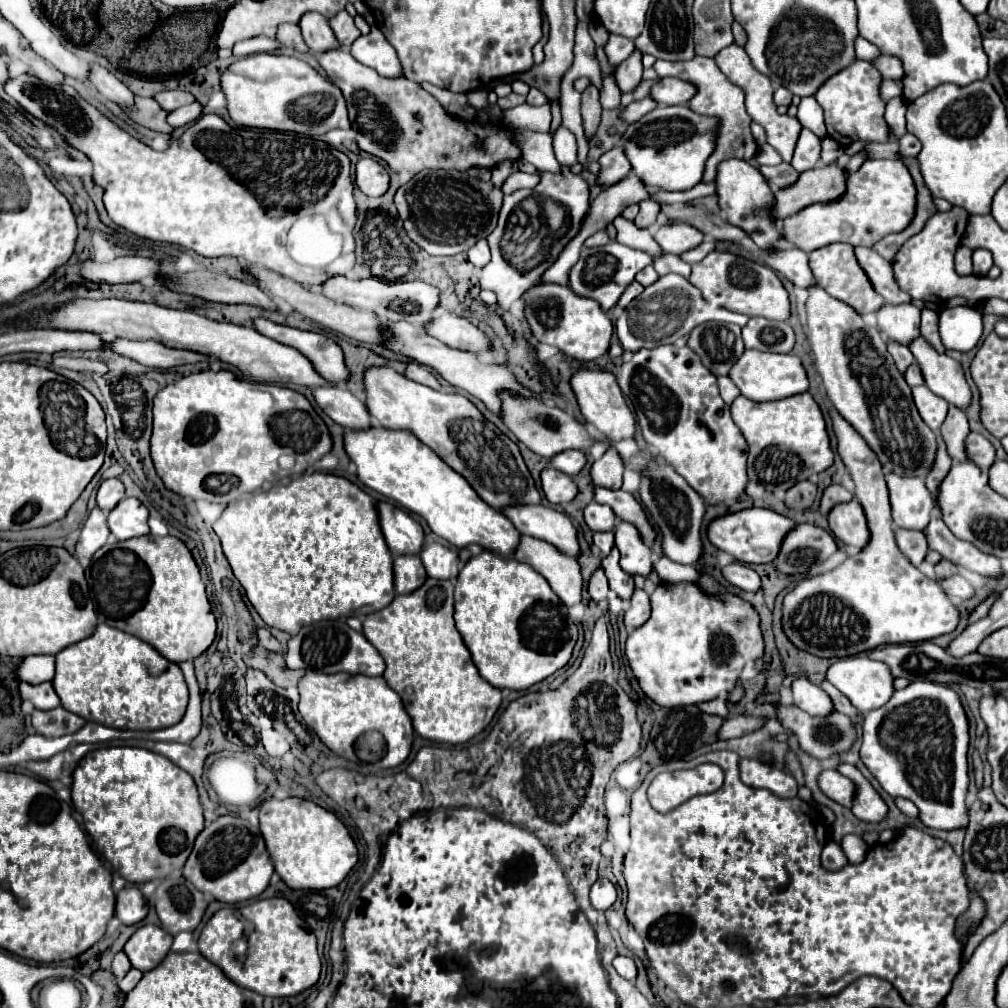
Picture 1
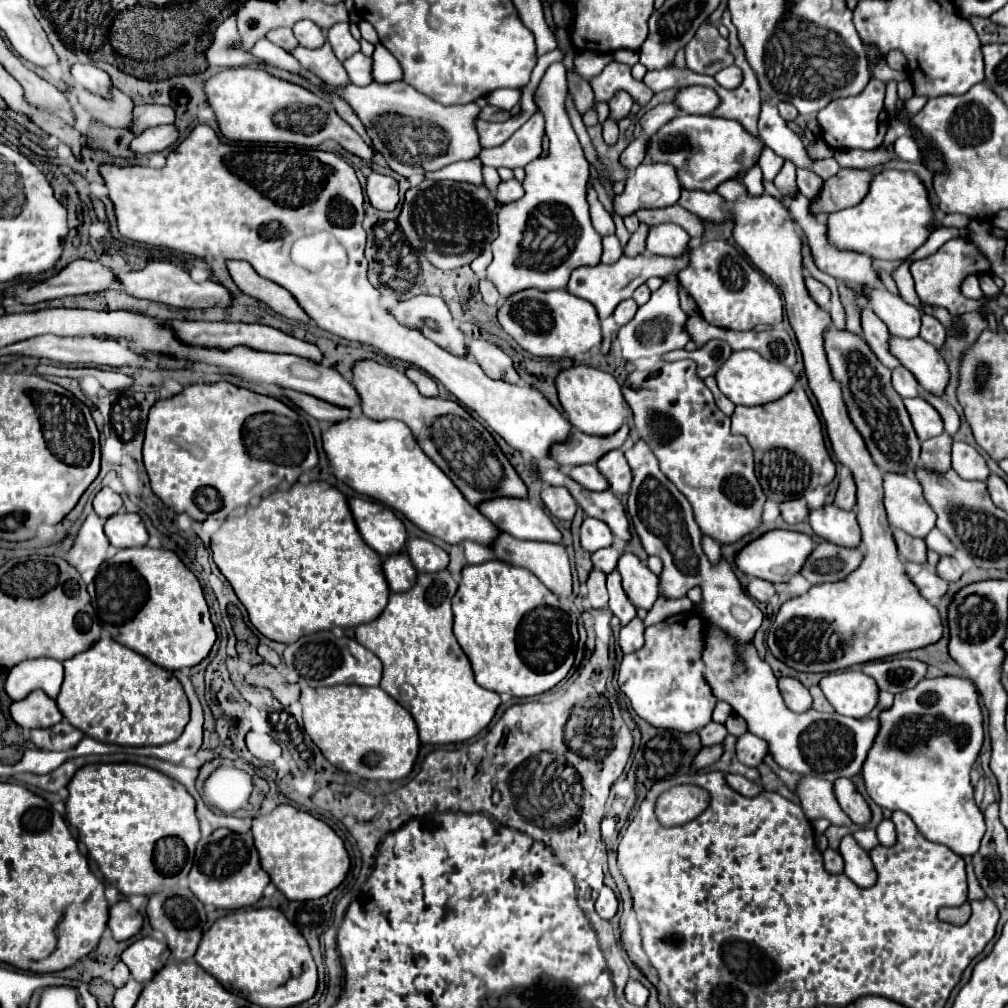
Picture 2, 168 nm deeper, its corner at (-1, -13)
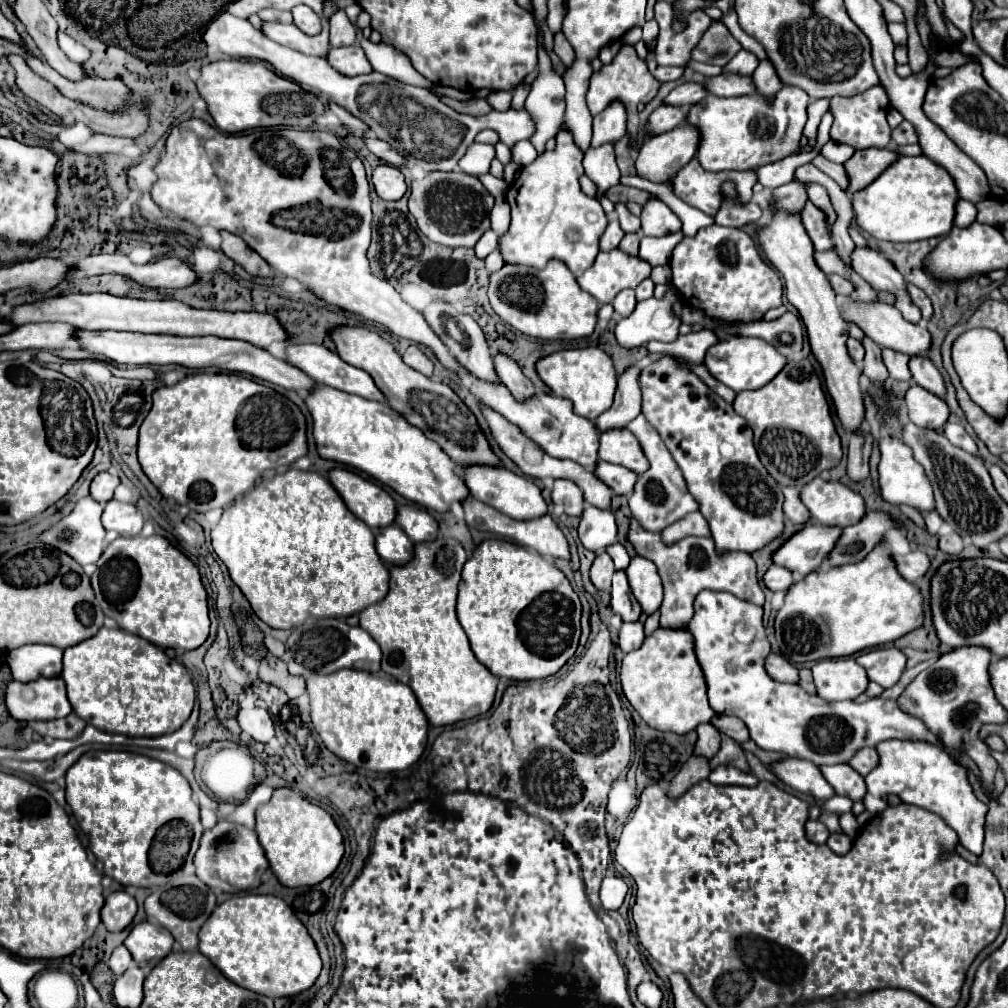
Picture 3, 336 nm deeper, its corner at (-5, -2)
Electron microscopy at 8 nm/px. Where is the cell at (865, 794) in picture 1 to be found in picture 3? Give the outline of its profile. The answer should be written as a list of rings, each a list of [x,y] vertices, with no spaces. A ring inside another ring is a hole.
[[[833,764],[833,766],[821,766],[819,768],[825,780],[833,786],[835,794],[847,796],[853,800],[852,813],[857,816],[861,814],[863,796],[865,796],[865,780],[861,774],[857,774],[849,764]]]

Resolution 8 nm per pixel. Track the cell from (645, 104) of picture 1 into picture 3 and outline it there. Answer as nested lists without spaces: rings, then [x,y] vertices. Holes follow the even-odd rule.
[[[685,82],[685,84],[679,84],[675,90],[671,90],[671,94],[665,98],[665,104],[683,104],[687,108],[701,102],[705,96],[707,96],[705,84]]]

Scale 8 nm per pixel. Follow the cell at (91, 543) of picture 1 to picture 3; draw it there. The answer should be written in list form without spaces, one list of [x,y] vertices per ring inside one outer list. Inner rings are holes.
[[[91,496],[79,498],[75,508],[71,510],[71,514],[67,514],[65,518],[61,518],[57,524],[53,524],[49,530],[45,530],[39,540],[59,548],[61,552],[69,554],[73,560],[77,560],[81,566],[85,564],[95,564],[103,552],[103,536],[105,536],[105,528],[101,524],[101,512],[103,512],[103,504],[95,502]]]

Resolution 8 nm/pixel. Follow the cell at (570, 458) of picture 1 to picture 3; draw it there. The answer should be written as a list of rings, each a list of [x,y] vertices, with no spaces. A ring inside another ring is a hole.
[[[597,464],[595,474],[613,490],[615,496],[631,496],[633,494],[633,486],[637,482],[637,474],[631,472],[629,468],[623,466],[613,466],[613,464]]]

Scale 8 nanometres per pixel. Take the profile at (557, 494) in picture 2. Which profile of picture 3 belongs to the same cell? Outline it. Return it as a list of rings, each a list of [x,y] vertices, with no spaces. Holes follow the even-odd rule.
[[[555,480],[553,486],[553,504],[563,506],[567,516],[581,516],[583,514],[583,494],[577,484],[569,480]]]

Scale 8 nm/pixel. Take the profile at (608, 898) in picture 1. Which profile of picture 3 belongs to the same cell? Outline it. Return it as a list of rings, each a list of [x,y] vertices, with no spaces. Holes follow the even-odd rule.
[[[605,876],[603,884],[601,884],[601,904],[605,910],[619,910],[619,906],[623,904],[625,896],[627,896],[627,884],[619,878],[619,876]]]

